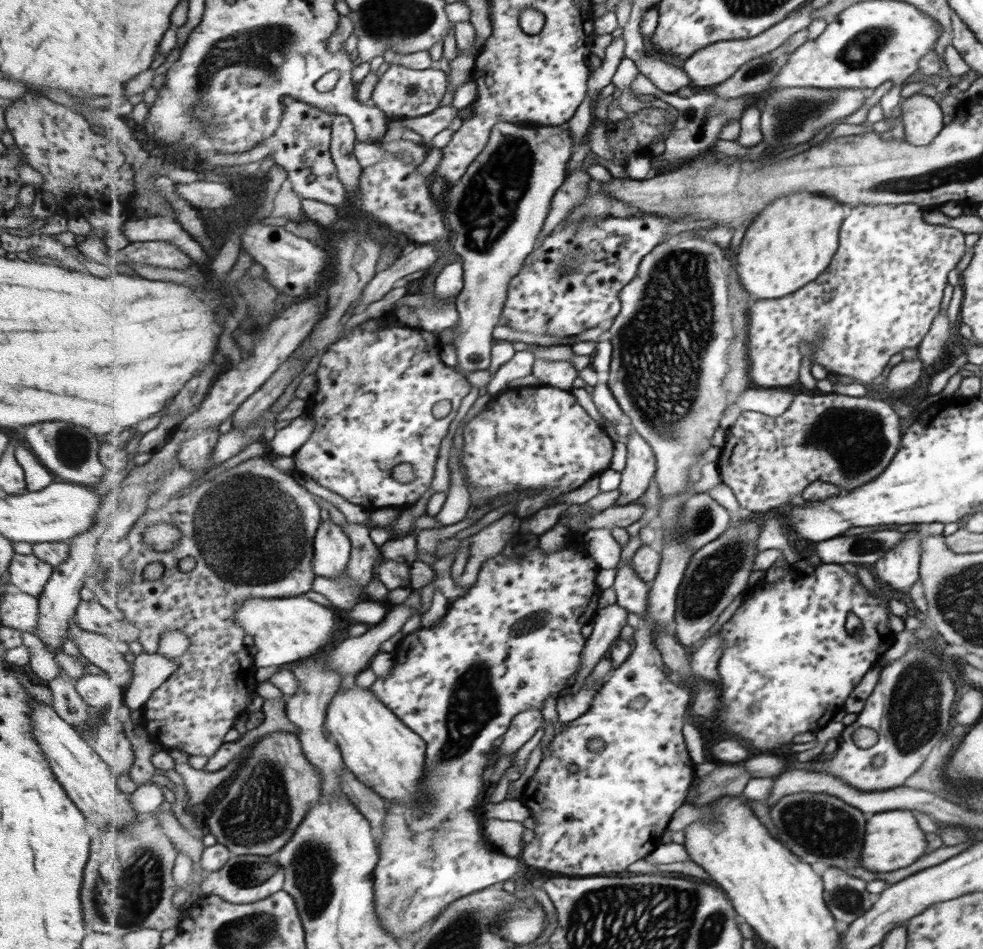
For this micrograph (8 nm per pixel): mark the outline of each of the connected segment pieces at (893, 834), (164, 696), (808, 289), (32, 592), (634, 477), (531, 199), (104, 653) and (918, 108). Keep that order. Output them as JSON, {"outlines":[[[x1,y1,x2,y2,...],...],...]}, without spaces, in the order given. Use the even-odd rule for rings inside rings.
{"outlines":[[[907,810,879,812,865,822,861,866,868,872,887,873,905,868,913,864,923,854,923,850,925,850,925,838,923,838,923,832,917,828,913,812,907,812]],[[253,457,245,461,240,462,238,465,215,475,212,479,201,483,196,489,192,490,188,495,182,497,172,498,167,505,157,509,147,509,145,514,134,524,133,528,126,535,124,546,115,551,115,556,121,565,125,569,132,570,134,572,133,580,126,584,124,591,117,595,117,598,109,598,108,605,111,610,117,610,123,614,124,620,133,622,137,625,137,628,141,629,141,636,139,636,139,645,137,650,147,652,149,654,159,653,161,638,165,635,165,630,181,629,185,635,191,637,193,644,190,646,188,652,177,658,176,663,179,668,166,680,163,686,160,686,153,694,151,698,145,703,144,711,138,714,141,722,141,726,147,730,151,743,159,744,163,750,179,749,186,752,188,755,193,756,210,756,212,759,216,755,216,752,224,747,225,736,227,732,233,728,232,724,235,724,235,718,240,714,245,713,247,708,247,702,249,702,249,694,255,693,255,687,259,684,257,682,257,660,249,653,249,647,245,645,245,629,241,628,241,625,237,625,235,621,235,614,239,612,239,608,247,602,247,600,255,600,255,598,293,598,304,596,309,590,313,591,314,582,316,579,316,572,314,571,314,543,316,540,316,532,320,528,321,521,321,506,314,499,314,494,305,488,300,481,291,477,291,474,281,472,279,468,273,466,271,460,261,457],[159,523,169,523,177,525,183,533,181,542,177,548,173,550,153,550,150,546,144,542,144,534,149,526],[192,556,196,560,196,565,189,572,181,572,179,570,179,564,183,558],[151,562,159,562,164,566,164,572,159,579,154,581,147,581,141,577,141,572,145,570,147,564]],[[914,204,853,205,850,214,841,222,839,248,817,278,780,299,761,299,752,303,748,312,748,350,753,388,793,388,799,391,801,384,797,380,797,371,801,353,797,351,797,345,801,340,808,344,811,352,810,367,819,364,829,373,851,376,864,385,870,384,873,378,881,374,881,368,885,366,885,360,891,358,891,354,920,344,937,316,941,292,947,284,947,272,965,252,963,234,959,229,925,223,921,211],[819,329,824,329,821,334,823,340,814,351,811,341,818,335]],[[13,553,6,573,11,589,25,595,37,597,52,573,52,566,35,555]],[[635,429,625,444,626,465,618,488,619,495,613,506,627,506,639,500,647,492,651,478,655,478,658,469,654,448]],[[508,121,495,124,485,151,471,163,465,176,453,184,444,201,445,216,455,232,453,246,464,262,465,286,455,298,460,323,453,326,457,334,451,342,457,347,463,376,489,370,492,365,493,330,501,324,512,278,536,250,553,197,568,180,568,162,575,149,566,128,567,124,527,128]],[[72,620,69,624,68,633,75,640,81,657,87,658,95,671,102,673,109,679,121,679,122,686,127,688,134,676,134,664,131,654,121,654,107,650,111,644,122,642,107,640,103,635,93,634,81,630]],[[911,95,901,102,900,110,903,134,911,145,930,144,944,129,941,110,929,96]]]}

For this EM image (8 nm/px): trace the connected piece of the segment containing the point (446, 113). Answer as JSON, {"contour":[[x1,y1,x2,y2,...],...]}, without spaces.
{"contour":[[451,106,439,107,437,111,429,114,428,116,421,116,417,119,402,118,405,131,418,133,425,144,434,141,435,136,447,130,447,127,459,118,459,109]]}

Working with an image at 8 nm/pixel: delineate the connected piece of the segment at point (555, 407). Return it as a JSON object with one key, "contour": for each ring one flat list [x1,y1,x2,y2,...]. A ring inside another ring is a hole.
{"contour":[[547,386,511,387,499,392,465,425,462,435,462,464,466,468,468,484,475,488,470,490,472,500,489,500,519,490,541,490,541,486,547,486,533,496,512,502,514,510,510,513,516,513,519,518,530,517,541,508,555,505,555,498,577,490,587,480,604,473,611,466,615,452,612,436,585,412,570,391]]}

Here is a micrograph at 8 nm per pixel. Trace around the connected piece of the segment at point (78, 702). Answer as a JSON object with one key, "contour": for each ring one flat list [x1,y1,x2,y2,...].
{"contour":[[59,669,57,678,51,683,45,684,51,691,52,709,67,724,87,725,88,704,76,693,73,680]]}

